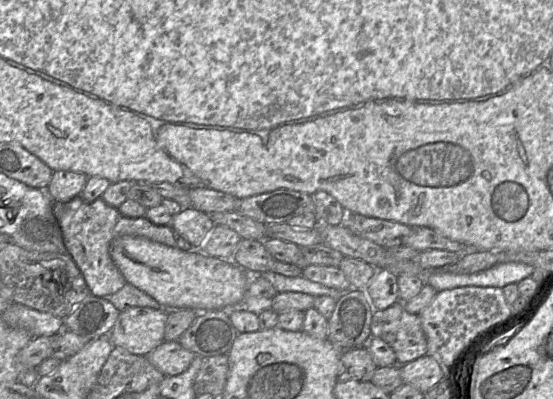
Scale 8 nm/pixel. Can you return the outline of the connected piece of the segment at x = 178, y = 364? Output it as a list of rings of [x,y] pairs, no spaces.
[[[164,341],[146,355],[149,362],[165,376],[179,375],[188,369],[196,354],[177,341]]]

